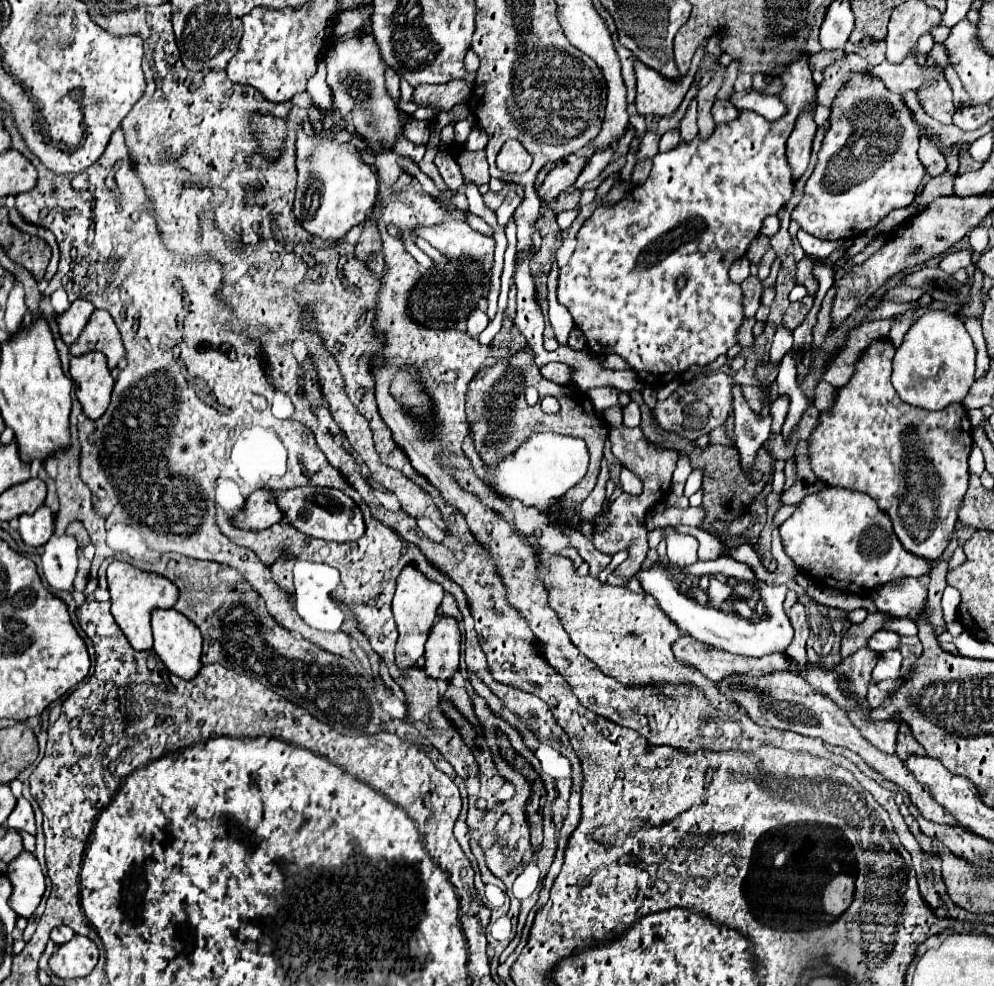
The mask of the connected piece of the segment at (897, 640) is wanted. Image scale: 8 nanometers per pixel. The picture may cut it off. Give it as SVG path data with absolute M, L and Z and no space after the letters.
M881 629L879 633L875 633L867 645L877 651L877 653L883 653L883 651L889 651L889 649L899 649L901 645L901 635L899 633L893 633L893 631L885 631Z

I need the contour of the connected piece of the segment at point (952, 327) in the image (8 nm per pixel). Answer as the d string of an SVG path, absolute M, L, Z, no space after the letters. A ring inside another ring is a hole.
M927 311L923 313L913 327L907 331L901 347L897 347L895 351L895 359L893 359L893 387L899 393L899 397L905 403L929 409L929 411L937 411L943 409L951 403L961 403L963 397L967 395L969 387L975 381L975 345L965 329L965 323L947 313L947 311Z

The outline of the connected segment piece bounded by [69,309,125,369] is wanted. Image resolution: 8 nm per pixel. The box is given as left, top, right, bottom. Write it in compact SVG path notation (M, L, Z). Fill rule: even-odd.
M97 309L91 315L81 337L69 347L69 351L71 355L101 351L109 359L109 369L115 369L121 361L125 361L125 345L121 341L121 333L113 317L103 309Z

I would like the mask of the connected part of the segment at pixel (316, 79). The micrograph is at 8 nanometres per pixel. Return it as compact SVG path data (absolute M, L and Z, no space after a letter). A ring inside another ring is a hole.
M319 61L319 67L317 67L317 73L311 77L311 81L307 81L307 93L311 95L313 99L313 105L327 113L327 115L333 115L333 101L331 101L331 87L327 85L325 81L325 63Z

